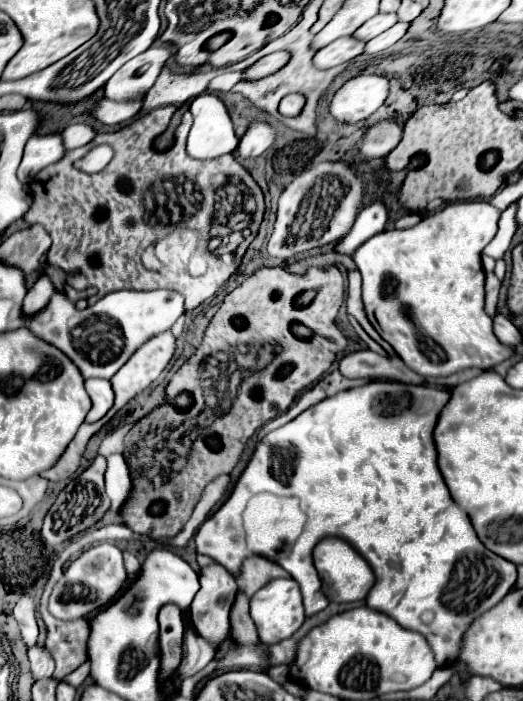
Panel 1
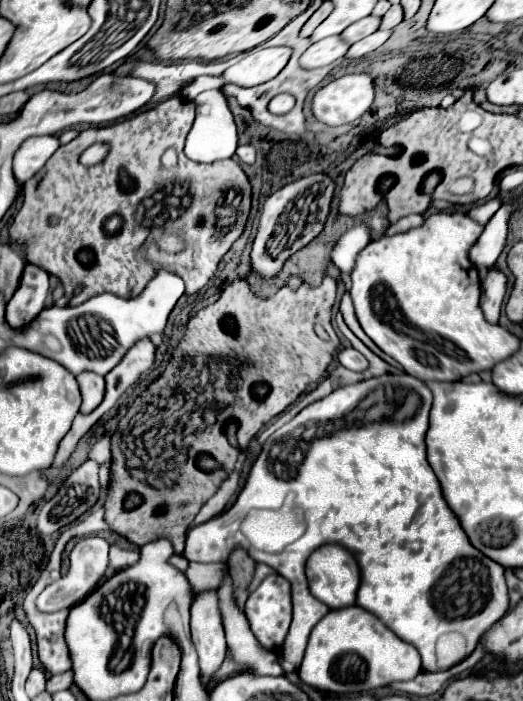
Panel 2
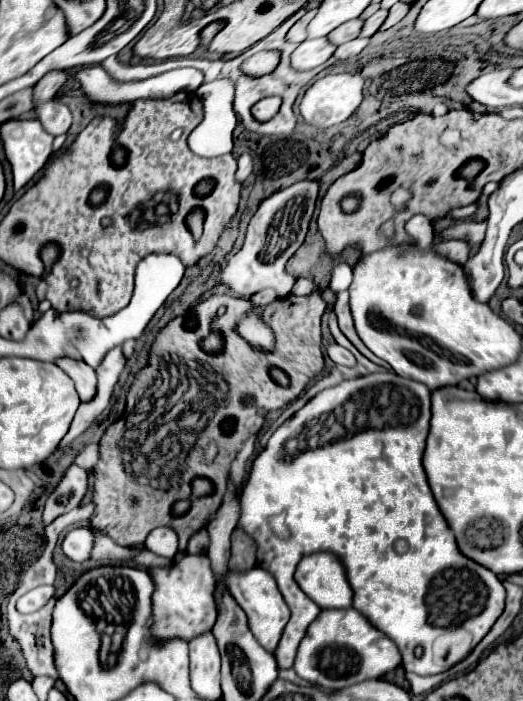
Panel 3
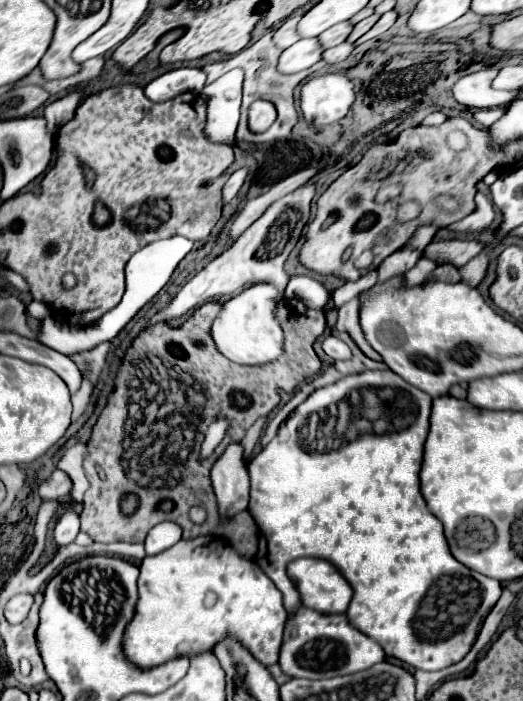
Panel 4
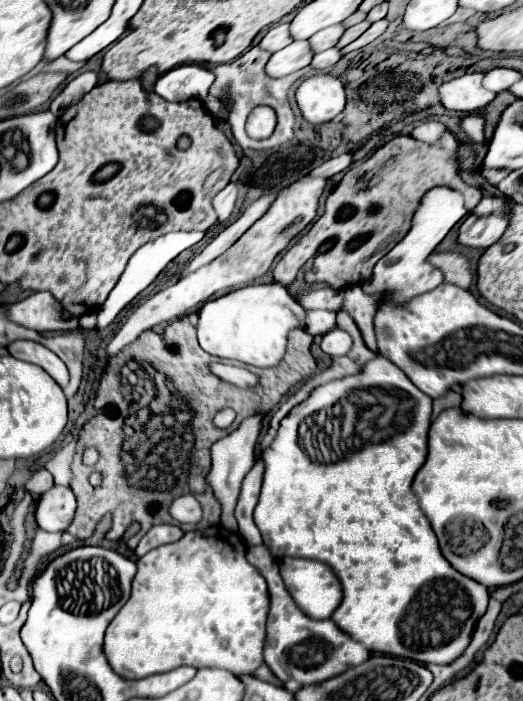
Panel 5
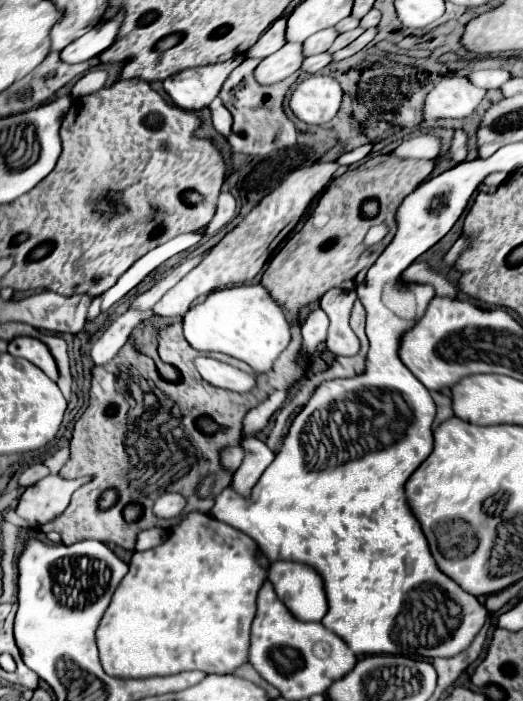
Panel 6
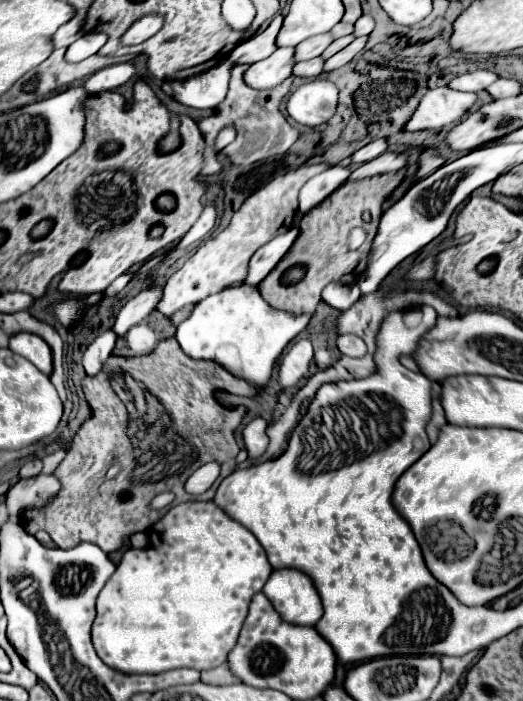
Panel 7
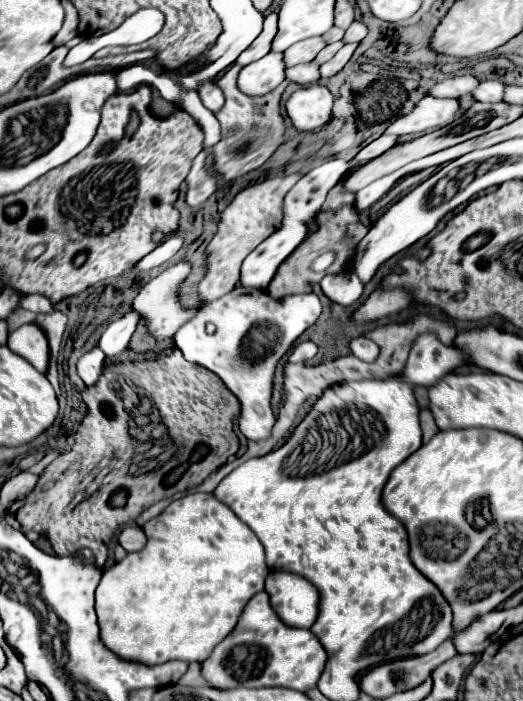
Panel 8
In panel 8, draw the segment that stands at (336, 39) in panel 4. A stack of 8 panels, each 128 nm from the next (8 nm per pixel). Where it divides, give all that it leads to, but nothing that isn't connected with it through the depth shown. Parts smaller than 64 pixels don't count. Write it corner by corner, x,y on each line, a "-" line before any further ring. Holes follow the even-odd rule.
306,38
302,42
292,44
286,52
284,52
284,64
286,66
296,66
302,62
310,62
316,58
316,54
326,46
324,38

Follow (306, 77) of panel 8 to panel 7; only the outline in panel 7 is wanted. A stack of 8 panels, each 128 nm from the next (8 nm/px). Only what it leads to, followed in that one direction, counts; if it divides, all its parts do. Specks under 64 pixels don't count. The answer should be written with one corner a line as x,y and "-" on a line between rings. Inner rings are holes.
318,56
318,58
312,58
312,60
306,60
306,62
298,62
294,66
294,74
296,76
304,76
304,78
316,78
322,74
322,66
324,66
324,58

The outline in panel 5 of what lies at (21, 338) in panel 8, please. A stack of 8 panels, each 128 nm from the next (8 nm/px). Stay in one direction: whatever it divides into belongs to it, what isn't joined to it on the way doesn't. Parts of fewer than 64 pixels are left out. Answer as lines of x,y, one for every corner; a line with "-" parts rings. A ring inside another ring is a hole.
16,340
8,346
10,356
24,360
24,362
32,362
38,364
40,368
44,368
62,388
66,388
68,380
70,380
70,372
66,368
66,364
46,346
30,342
30,340

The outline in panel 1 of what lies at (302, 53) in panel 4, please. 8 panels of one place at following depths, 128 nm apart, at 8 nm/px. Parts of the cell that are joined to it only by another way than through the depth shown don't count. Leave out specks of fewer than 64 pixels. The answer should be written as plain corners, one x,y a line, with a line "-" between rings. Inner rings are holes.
354,36
334,40
332,44
322,48
314,56
314,64
316,64
316,68
332,68
332,66
346,64
346,62
354,60
356,56
360,56
364,52
364,46
366,46
366,42
356,40

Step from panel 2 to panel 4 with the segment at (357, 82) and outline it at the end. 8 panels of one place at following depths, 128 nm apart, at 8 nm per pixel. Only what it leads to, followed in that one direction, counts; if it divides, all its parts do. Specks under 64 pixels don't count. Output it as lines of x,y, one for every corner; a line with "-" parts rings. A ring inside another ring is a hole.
322,74
302,86
302,114
308,124
326,126
342,120
354,104
354,82
342,74

